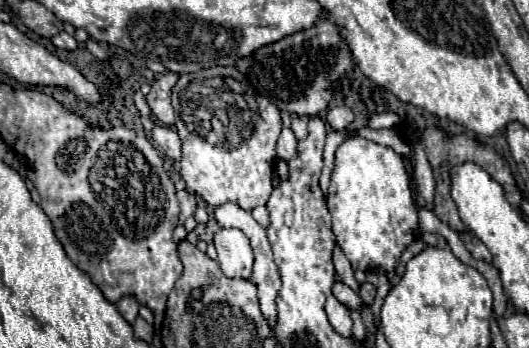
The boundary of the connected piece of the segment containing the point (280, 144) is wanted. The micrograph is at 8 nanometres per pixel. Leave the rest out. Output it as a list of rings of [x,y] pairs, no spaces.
[[[285,127],[277,141],[277,155],[283,161],[291,161],[291,157],[295,157],[295,149],[297,149],[297,139],[295,139],[293,131]]]

